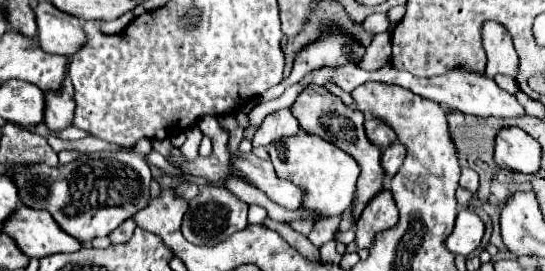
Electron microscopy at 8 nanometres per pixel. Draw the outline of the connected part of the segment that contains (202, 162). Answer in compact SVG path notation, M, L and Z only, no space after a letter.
M207 115L201 119L199 123L203 135L211 137L213 141L213 153L209 157L197 157L195 161L185 161L179 153L179 149L173 149L173 157L169 159L175 167L179 167L181 171L189 173L189 175L197 175L207 179L211 185L219 185L225 187L227 179L233 177L231 175L231 163L229 163L229 151L227 151L227 139L229 135L219 127L217 117Z

